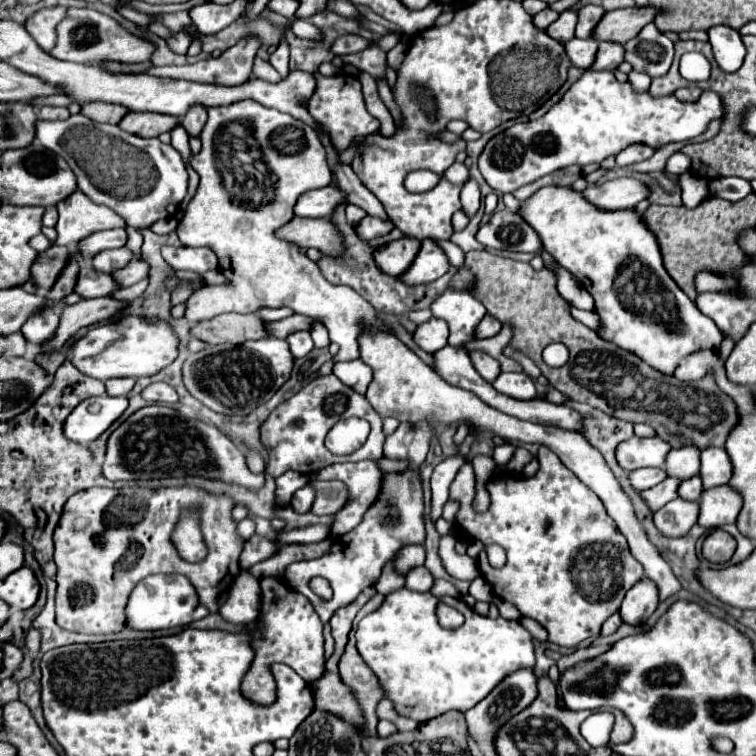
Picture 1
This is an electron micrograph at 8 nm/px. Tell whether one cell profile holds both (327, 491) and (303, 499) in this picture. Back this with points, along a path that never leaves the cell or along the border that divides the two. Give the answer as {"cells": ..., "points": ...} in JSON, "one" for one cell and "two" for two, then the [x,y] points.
{"cells":"two","points":[[310,483],[317,490],[317,494],[311,511]]}

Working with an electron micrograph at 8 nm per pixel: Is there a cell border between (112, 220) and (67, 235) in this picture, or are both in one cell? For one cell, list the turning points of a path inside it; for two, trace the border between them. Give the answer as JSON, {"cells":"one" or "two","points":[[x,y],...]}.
{"cells":"one","points":[[88,218]]}

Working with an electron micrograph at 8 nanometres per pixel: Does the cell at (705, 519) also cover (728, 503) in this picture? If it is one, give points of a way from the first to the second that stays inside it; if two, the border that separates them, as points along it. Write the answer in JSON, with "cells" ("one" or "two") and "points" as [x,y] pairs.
{"cells":"one","points":[[717,508]]}

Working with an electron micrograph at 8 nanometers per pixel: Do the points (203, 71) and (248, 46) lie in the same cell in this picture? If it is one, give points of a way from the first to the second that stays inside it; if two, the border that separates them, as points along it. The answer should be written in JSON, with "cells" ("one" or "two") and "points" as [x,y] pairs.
{"cells":"one","points":[[244,53]]}

